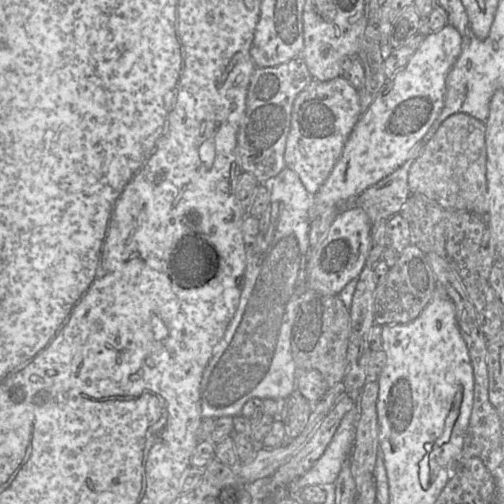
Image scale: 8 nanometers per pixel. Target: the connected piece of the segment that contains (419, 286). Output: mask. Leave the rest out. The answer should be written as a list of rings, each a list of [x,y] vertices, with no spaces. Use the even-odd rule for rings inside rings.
[[[415,245],[407,246],[385,280],[377,284],[374,300],[374,322],[380,326],[406,324],[416,319],[432,300],[437,281],[426,254]]]

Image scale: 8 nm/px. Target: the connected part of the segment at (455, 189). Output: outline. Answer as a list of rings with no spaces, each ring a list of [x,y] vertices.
[[[466,113],[449,116],[425,143],[420,157],[409,171],[411,194],[422,195],[448,210],[465,210],[479,215],[489,211],[486,179],[486,123]]]

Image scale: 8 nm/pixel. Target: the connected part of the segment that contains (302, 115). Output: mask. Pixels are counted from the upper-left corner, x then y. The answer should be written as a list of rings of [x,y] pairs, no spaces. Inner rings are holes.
[[[341,76],[325,82],[312,79],[296,97],[284,160],[286,168],[299,176],[311,196],[329,177],[362,114],[358,90]]]

